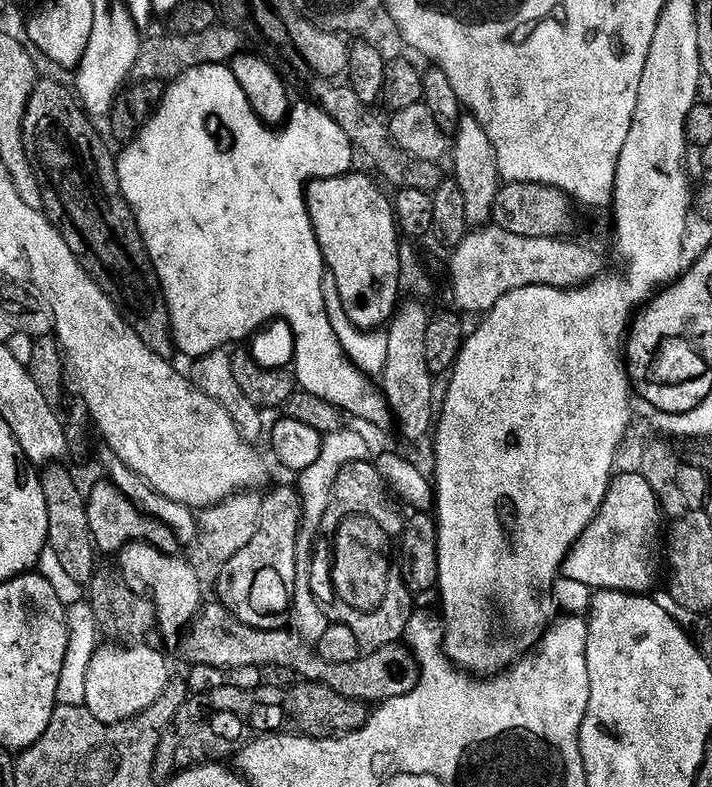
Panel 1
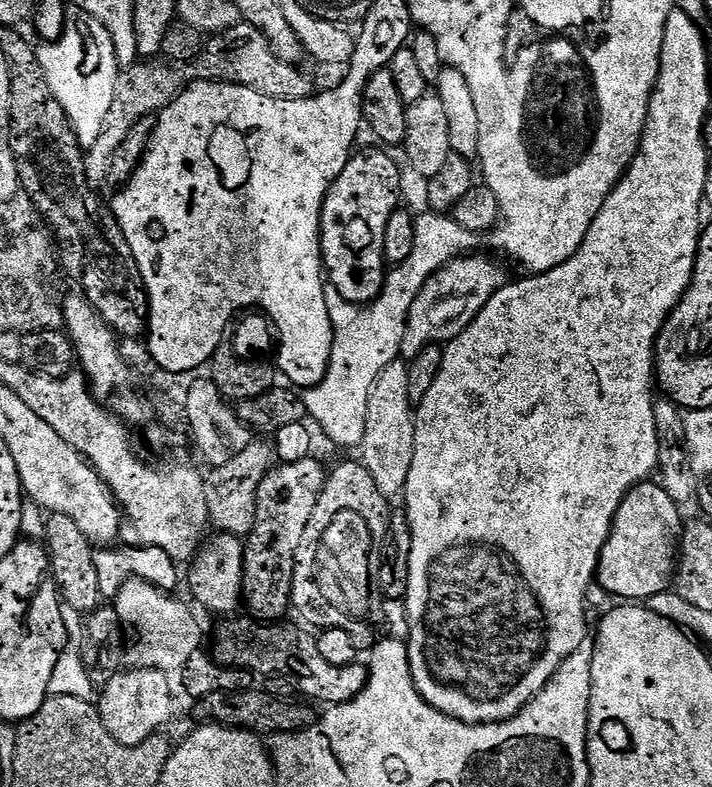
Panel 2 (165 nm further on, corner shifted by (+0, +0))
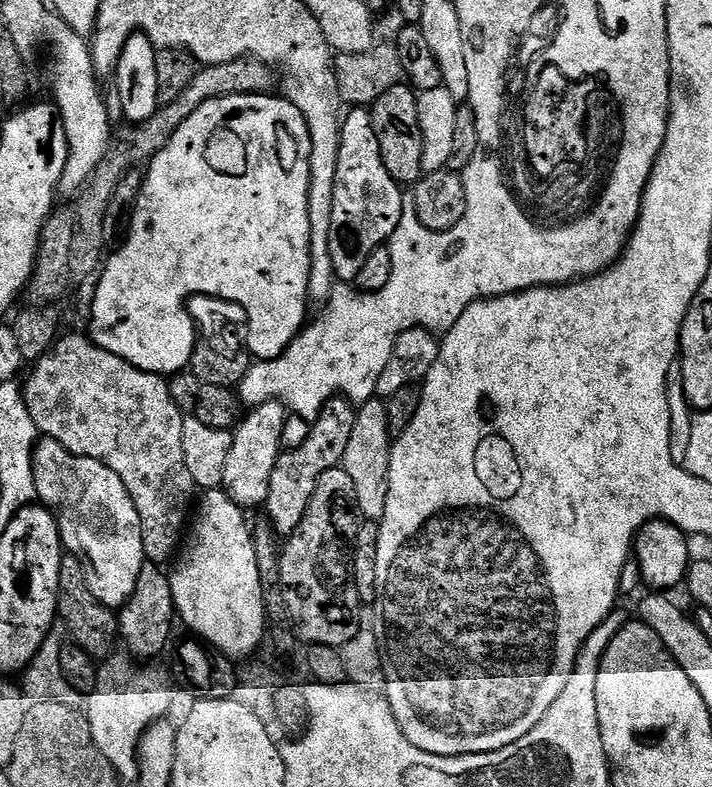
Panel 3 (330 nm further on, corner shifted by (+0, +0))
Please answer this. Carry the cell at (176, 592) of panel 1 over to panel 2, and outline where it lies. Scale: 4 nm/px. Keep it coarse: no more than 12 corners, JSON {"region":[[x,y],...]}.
{"region":[[127,580],[114,598],[133,668],[179,673],[200,624],[175,595]]}

